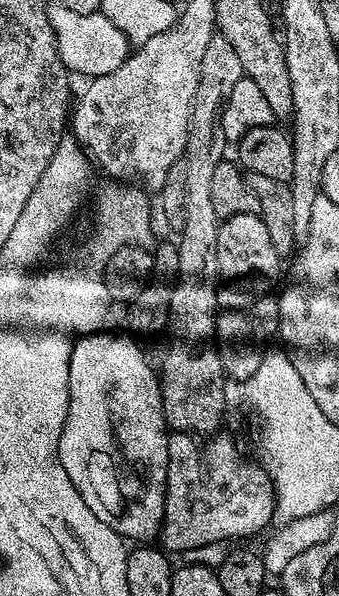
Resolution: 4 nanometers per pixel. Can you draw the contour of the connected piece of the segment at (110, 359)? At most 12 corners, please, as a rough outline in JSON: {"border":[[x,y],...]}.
{"border":[[75,339],[59,460],[127,541],[160,534],[161,379],[137,344]]}

